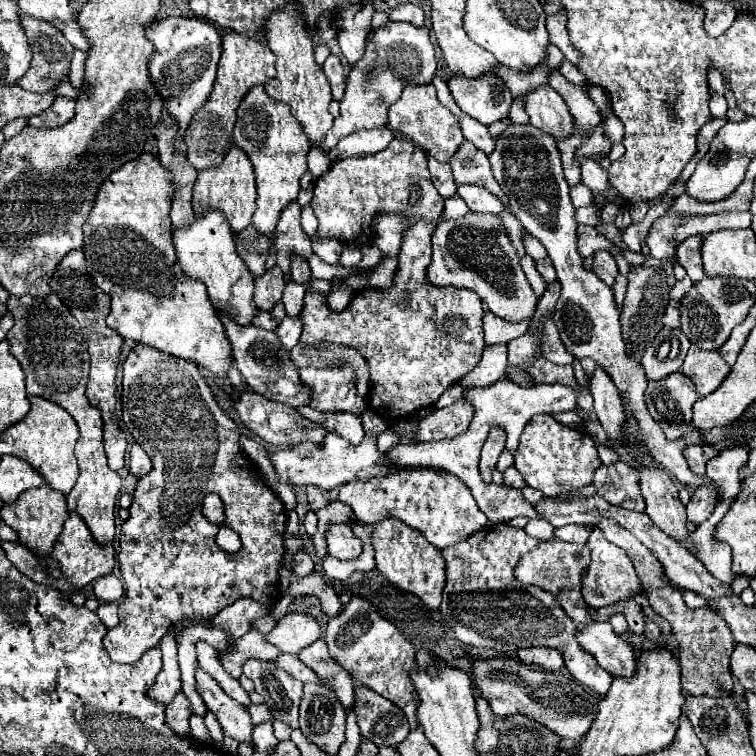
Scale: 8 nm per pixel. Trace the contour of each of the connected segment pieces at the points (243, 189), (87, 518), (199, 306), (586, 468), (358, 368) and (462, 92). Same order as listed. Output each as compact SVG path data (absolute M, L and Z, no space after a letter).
M232 144L232 148L226 152L222 164L198 170L198 180L192 192L192 204L196 210L200 208L222 210L234 232L240 232L250 224L252 214L256 210L256 176L254 176L254 166L250 164L250 158L236 144Z
M30 294L22 298L10 296L8 310L14 316L14 326L10 328L6 338L10 342L10 352L18 358L26 374L26 392L60 404L66 412L70 412L70 416L76 420L80 428L80 438L74 450L80 476L72 492L66 496L68 510L82 516L82 520L86 522L94 540L100 546L114 544L114 506L116 496L122 488L122 480L114 470L110 470L106 462L102 446L100 410L92 408L84 394L90 358L88 358L88 346L82 340L80 324L74 320L70 310L60 302L56 294L50 294L46 298Z
M144 152L136 160L122 164L98 188L92 210L84 222L84 246L80 250L86 256L86 268L90 268L94 282L112 298L110 314L106 318L106 324L112 330L116 330L122 338L130 338L172 356L196 362L208 368L214 376L224 378L232 366L230 342L226 340L224 328L220 326L216 308L206 296L206 286L200 280L186 276L176 260L172 246L172 222L168 216L172 198L172 176L152 154Z
M538 414L526 424L520 436L514 466L528 486L544 492L546 496L556 496L568 488L590 484L596 468L600 468L600 458L594 440L582 434L582 430L576 432L574 428L556 422L550 414Z
M296 344L290 352L290 358L296 368L302 366L312 366L312 368L330 368L338 364L350 364L354 372L358 372L358 396L368 396L370 392L370 378L368 378L368 368L366 360L354 350L338 344L322 344L316 348L302 348Z
M452 76L448 88L456 104L482 124L492 124L510 112L512 96L500 76L478 76L478 80Z

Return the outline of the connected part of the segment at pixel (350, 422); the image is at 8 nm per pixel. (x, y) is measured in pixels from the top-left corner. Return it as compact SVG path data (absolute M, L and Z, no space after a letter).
M302 406L302 408L298 408L298 414L306 416L306 420L314 420L316 424L326 426L328 432L334 432L334 434L342 436L350 444L360 444L360 440L364 438L362 420L358 416L348 414L348 412L322 414L322 412L318 412L318 410L310 408L310 406Z

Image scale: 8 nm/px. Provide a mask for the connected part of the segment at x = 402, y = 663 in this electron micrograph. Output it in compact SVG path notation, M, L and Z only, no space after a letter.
M352 598L338 616L328 620L326 628L326 644L330 650L330 656L342 664L352 676L356 684L362 684L380 696L392 700L396 706L400 706L408 718L410 730L418 728L418 694L414 692L414 684L410 684L410 668L414 668L414 646L396 630L392 622L376 614L372 604L362 598Z

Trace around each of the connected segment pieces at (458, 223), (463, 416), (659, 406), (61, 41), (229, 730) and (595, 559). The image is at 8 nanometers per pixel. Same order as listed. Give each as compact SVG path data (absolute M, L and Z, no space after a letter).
M468 212L464 218L444 220L444 226L438 226L432 234L432 262L426 270L426 282L472 290L488 304L492 314L508 322L530 320L538 304L498 214Z
M466 398L442 410L434 410L432 414L420 420L418 440L430 442L430 440L442 440L442 438L452 438L456 434L462 434L468 428L472 416L474 416L474 408L472 402L468 402Z
M674 372L658 382L648 382L646 406L650 416L662 426L670 440L686 434L692 420L694 402L696 388L682 372Z
M20 16L20 26L32 48L32 66L22 76L22 80L18 80L18 86L30 92L48 92L62 80L62 76L70 72L70 60L72 60L74 48L62 36L62 32L58 32L58 28L54 28L52 24L46 24L44 20L34 20L32 16Z
M196 670L196 690L200 698L204 698L206 708L218 718L224 736L230 736L234 740L248 742L252 744L252 731L254 726L251 722L251 716L248 710L234 702L214 678L210 678L204 670Z
M594 528L594 532L590 534L586 546L592 552L592 562L588 566L586 576L582 578L582 596L590 608L598 610L614 602L630 600L630 596L642 594L642 584L638 584L638 576L634 572L632 560L630 556L626 556L626 552L622 552L622 548L618 548L616 544L610 544L598 528Z

